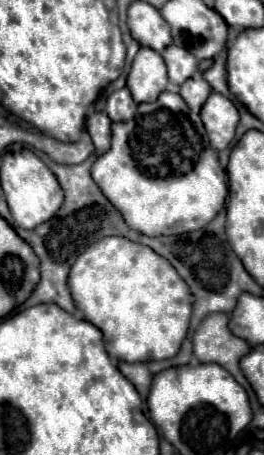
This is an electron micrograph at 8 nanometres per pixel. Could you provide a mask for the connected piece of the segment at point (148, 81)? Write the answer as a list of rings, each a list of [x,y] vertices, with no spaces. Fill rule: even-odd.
[[[141,47],[127,75],[127,89],[137,103],[155,101],[167,87],[167,69],[163,57],[151,47]]]

